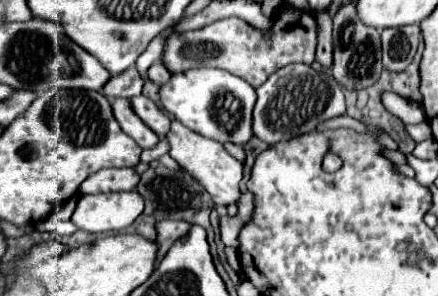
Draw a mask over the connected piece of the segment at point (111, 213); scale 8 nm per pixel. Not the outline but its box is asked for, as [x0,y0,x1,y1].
[71,193,143,233]

